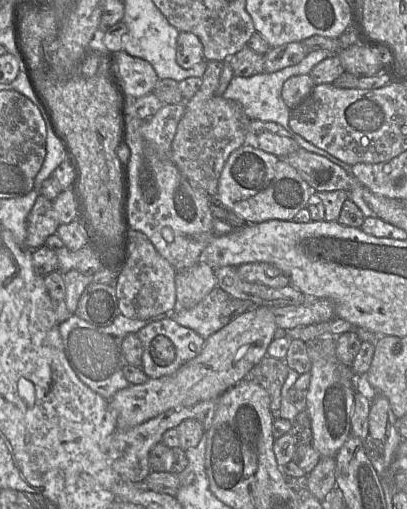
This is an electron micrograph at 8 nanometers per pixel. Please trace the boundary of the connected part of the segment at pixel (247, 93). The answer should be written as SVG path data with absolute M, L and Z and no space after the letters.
M315 50L315 51L309 52L305 56L305 58L303 58L303 60L299 62L298 64L283 68L273 73L262 72L262 73L253 75L251 77L234 76L232 81L228 85L225 93L223 94L223 96L226 99L235 100L238 103L240 103L245 114L251 120L268 121L268 122L275 122L277 124L280 124L286 129L290 137L298 143L300 148L305 149L306 151L315 153L317 155L320 155L322 157L325 157L331 160L332 162L335 161L338 164L340 164L344 170L345 169L351 170L351 165L335 158L334 156L329 154L327 151L316 147L315 145L308 142L302 136L295 133L291 129L289 125L291 109L285 104L281 95L283 84L288 78L292 76L296 76L296 75L309 75L309 73L318 63L330 57L331 55L337 54L337 53L338 52L330 52L328 50Z

